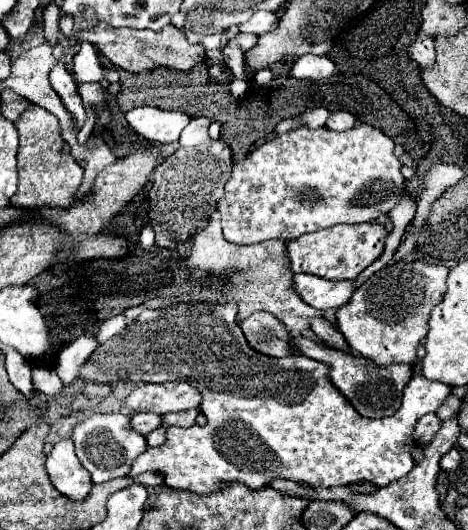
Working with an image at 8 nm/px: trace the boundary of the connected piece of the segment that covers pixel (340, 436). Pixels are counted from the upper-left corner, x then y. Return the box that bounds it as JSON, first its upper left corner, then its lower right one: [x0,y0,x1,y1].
[78,302,452,494]

